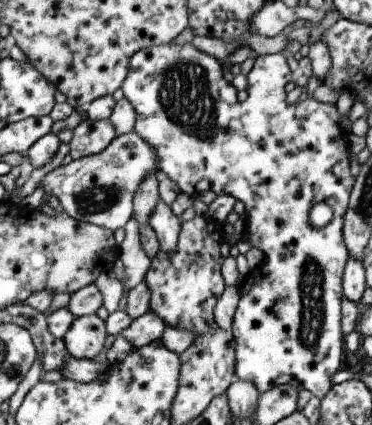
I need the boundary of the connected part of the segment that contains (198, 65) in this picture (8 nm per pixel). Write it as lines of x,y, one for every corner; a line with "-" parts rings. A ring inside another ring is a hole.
157,44
143,48
135,52
129,60
127,75
121,85
123,97
135,112
136,118
132,132
135,132
141,140
145,140
157,154
157,172
161,177
173,181
179,192
197,197
201,192
209,190
216,195
228,195
235,201
241,202
245,210
244,236
249,238
249,244
263,253
263,262
257,269
251,270
246,286
250,289
247,294
240,294
240,298
232,317
230,332
233,334
235,344
234,377
245,382
251,382
258,393
267,392
269,388
277,385
289,384
295,390
307,390
315,398
321,399
332,386
331,377
339,371
342,364
341,344
344,342
344,335
340,330
341,321
341,296
342,276
345,262
349,258
342,238
343,216
348,204
349,194
353,188
355,178
349,173
349,156
346,142
346,133
339,125
339,114
334,104
321,104
311,97
302,96
301,100
294,104
287,104
284,90
288,81
293,81
294,74
289,71
287,62
281,53
257,56
247,77
247,98
243,102
237,100
237,91
230,83
229,77
223,75
221,63
199,50
195,50
191,44
-
323,202
331,209
333,216
327,226
315,228
308,220
309,210
314,204

